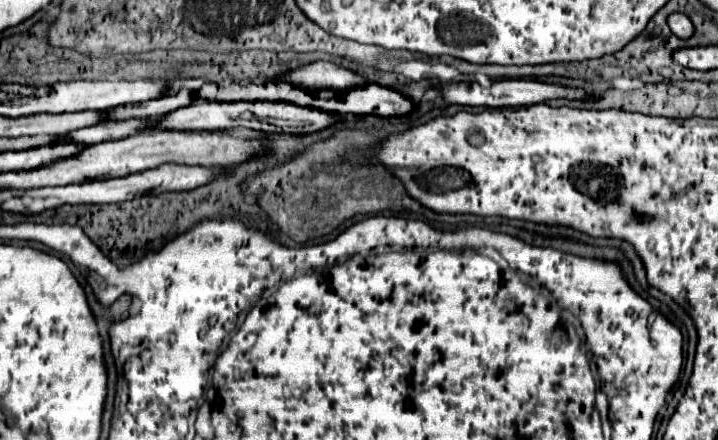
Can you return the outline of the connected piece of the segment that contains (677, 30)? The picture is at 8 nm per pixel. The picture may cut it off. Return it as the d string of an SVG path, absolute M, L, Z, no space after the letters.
M673 12L673 16L667 20L667 24L669 24L669 28L671 28L671 32L673 32L675 36L689 38L689 36L693 34L693 24L691 24L691 20L689 20L685 14L681 14L681 12Z

